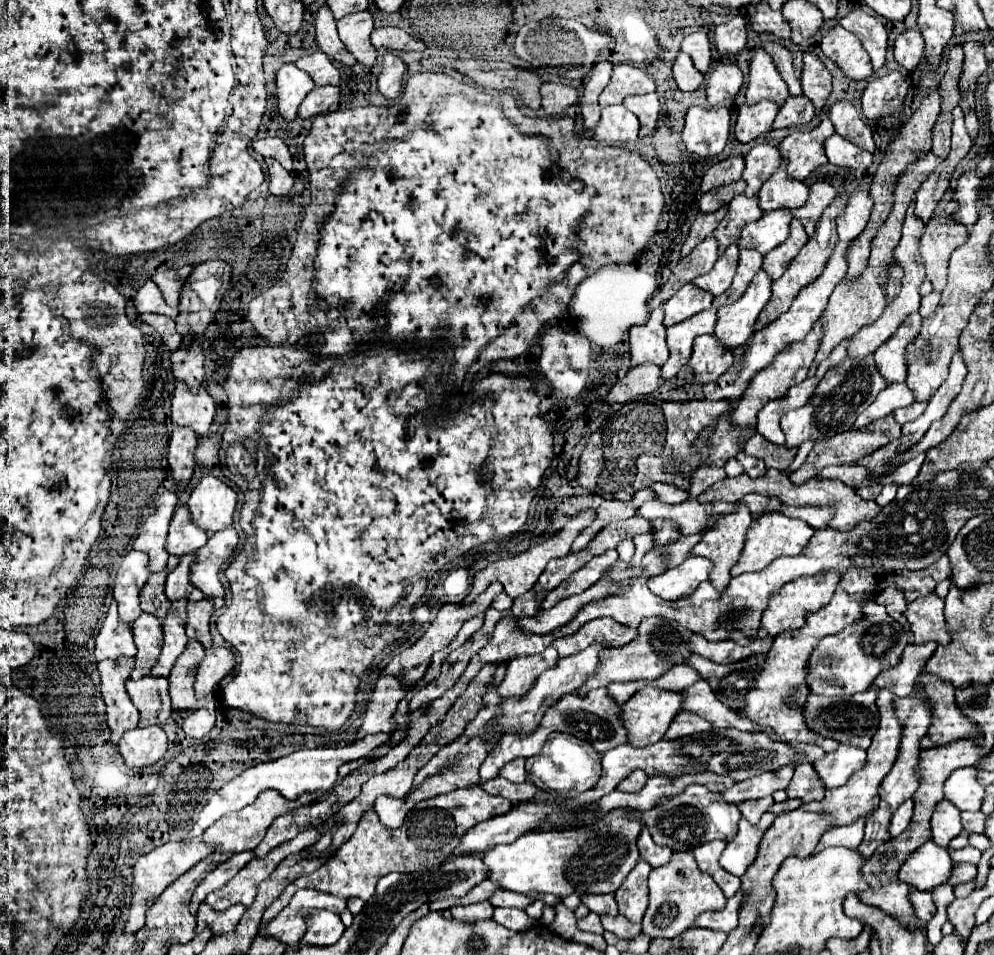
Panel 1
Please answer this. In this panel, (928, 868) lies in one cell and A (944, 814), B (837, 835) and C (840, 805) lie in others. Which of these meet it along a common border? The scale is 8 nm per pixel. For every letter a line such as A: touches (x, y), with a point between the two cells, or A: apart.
A: touches (939, 844)
B: apart
C: apart

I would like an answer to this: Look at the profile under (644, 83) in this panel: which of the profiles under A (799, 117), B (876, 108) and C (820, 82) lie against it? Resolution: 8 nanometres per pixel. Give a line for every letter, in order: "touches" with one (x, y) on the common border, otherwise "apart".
A: apart
B: apart
C: apart

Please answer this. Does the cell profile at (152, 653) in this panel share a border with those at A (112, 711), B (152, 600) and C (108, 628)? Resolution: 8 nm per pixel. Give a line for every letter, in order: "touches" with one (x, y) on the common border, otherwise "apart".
A: touches (133, 666)
B: touches (152, 614)
C: touches (133, 640)

